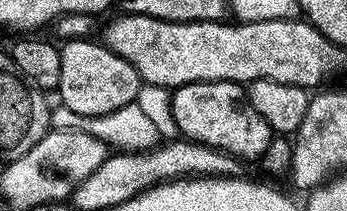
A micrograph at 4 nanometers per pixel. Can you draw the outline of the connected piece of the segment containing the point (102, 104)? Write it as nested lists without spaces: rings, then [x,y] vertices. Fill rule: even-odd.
[[[92,39],[66,40],[60,45],[63,75],[59,78],[60,103],[75,110],[80,116],[111,114],[123,106],[134,103],[143,81],[141,75],[119,54],[107,50],[105,45]]]

